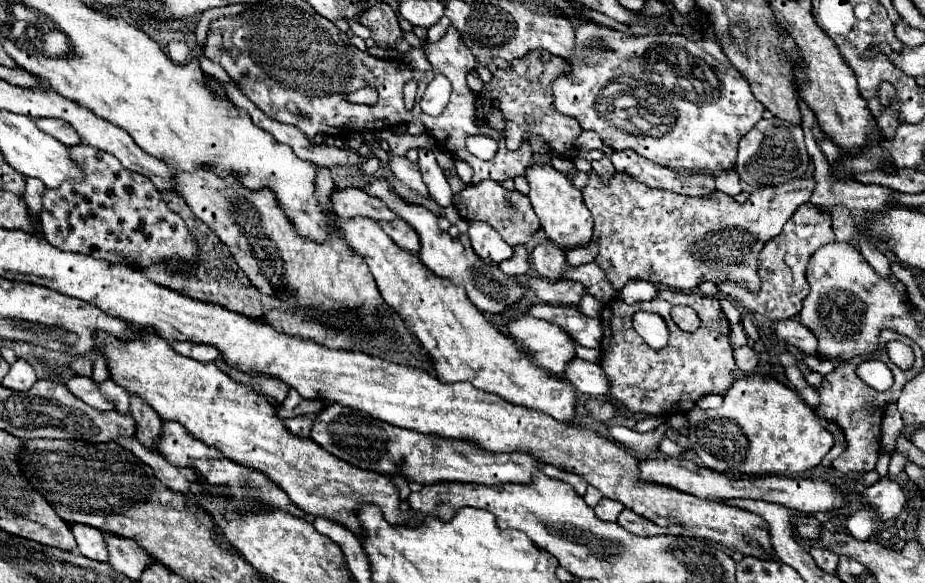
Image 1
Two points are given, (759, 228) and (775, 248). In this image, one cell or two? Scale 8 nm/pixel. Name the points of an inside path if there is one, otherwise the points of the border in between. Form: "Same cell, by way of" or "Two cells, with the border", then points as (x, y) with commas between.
Two cells, with the border (761, 285), (761, 277), (758, 273), (759, 252), (770, 239), (773, 239), (782, 232), (786, 221), (796, 211)

